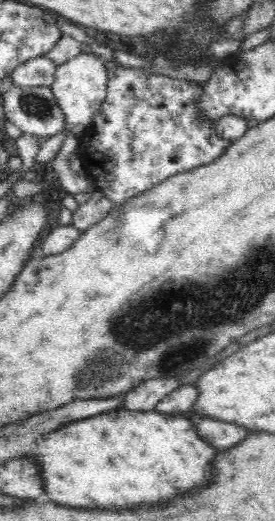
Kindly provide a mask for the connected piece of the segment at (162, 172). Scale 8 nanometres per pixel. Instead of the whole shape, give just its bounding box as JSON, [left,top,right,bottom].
[76,61,232,207]

